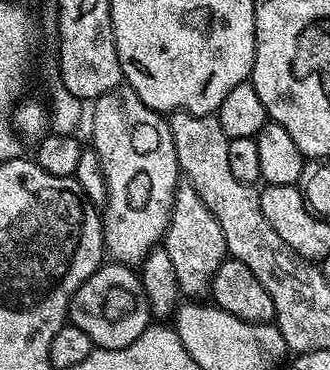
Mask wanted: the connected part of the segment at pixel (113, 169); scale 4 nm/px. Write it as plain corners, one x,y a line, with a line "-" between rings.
128,86
107,90
107,94
92,101
91,108
93,108
91,147
97,151
107,186
103,205
104,251
108,255
110,252
113,255
110,257
116,263
137,266
149,252
164,241
173,209
173,199
179,187
177,155
169,121
162,113
146,106
139,98
139,94
135,94
135,90

